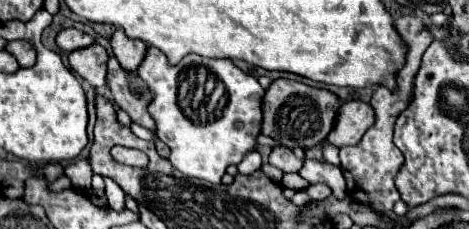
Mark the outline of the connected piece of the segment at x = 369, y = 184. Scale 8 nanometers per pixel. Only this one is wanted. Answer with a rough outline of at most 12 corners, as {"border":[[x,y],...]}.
{"border":[[419,18],[395,28],[407,48],[397,88],[377,86],[375,124],[339,150],[347,194],[373,212],[401,200],[393,144],[431,34]]}

